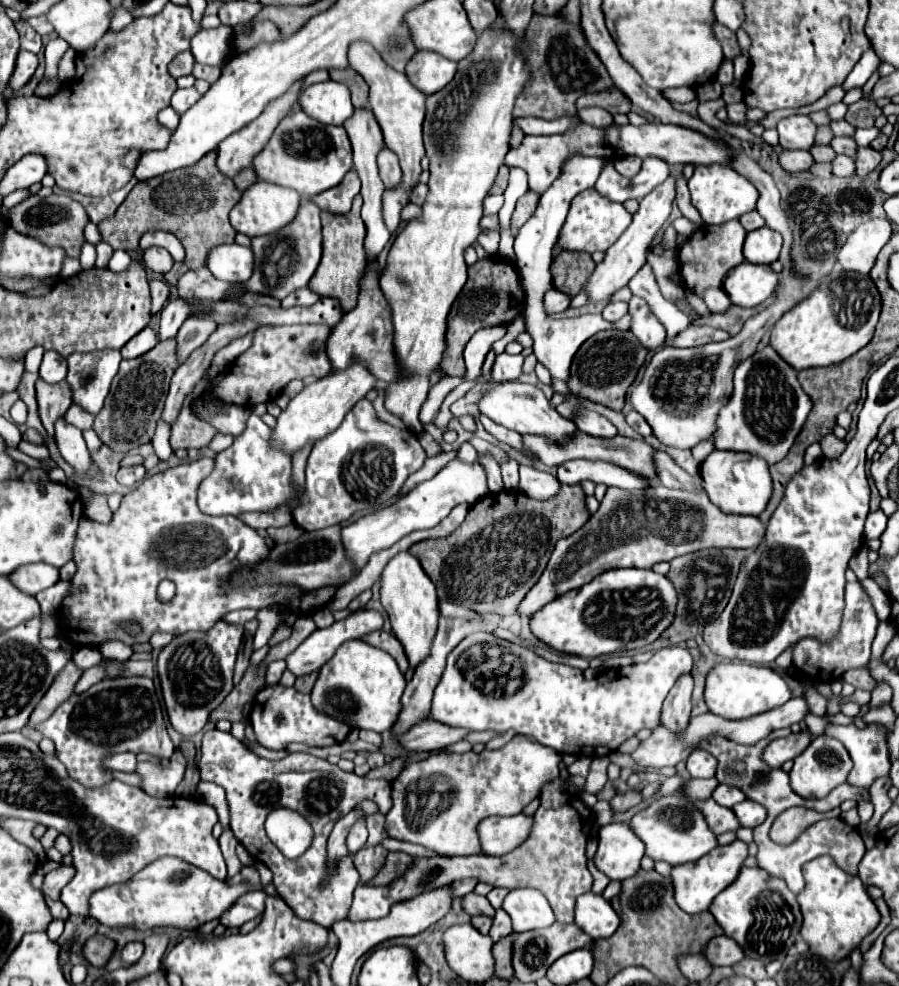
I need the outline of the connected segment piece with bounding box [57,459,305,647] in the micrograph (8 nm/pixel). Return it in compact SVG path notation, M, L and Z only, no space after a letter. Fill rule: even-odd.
M199 459L155 473L153 477L145 477L133 491L123 497L121 507L113 513L113 519L109 523L99 523L85 515L81 517L81 527L77 531L73 551L77 573L71 577L69 595L63 599L57 613L59 635L65 641L71 641L79 647L99 647L105 641L123 641L127 645L135 645L149 641L155 631L165 631L171 635L181 635L185 631L197 629L207 631L217 619L221 619L221 615L229 611L245 607L263 609L281 603L281 599L289 599L293 591L305 591L303 587L291 583L285 583L285 587L241 587L241 591L233 591L233 587L225 583L225 579L229 579L229 571L233 571L237 563L257 563L257 559L265 559L265 555L269 555L269 547L255 529L247 527L237 517L211 517L199 511L197 489L199 483L211 473L211 469L213 459ZM163 579L173 581L177 587L171 601L157 599L157 587ZM121 621L137 621L143 627L143 633L127 635L119 629Z

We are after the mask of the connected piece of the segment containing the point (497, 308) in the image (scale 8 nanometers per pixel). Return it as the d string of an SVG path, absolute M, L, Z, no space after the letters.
M479 259L475 265L469 267L469 279L465 287L461 289L459 297L455 299L449 317L447 317L447 333L445 333L445 355L441 361L441 369L449 377L465 377L465 363L463 363L463 349L467 341L475 335L475 331L483 327L493 327L493 325L509 325L517 315L523 313L525 309L525 295L519 283L519 273L517 269L499 259Z

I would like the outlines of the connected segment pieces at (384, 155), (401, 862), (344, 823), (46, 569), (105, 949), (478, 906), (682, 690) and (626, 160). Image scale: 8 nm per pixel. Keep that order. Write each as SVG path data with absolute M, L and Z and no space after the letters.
M385 145L377 155L377 167L379 167L379 175L385 187L395 187L401 181L401 167L399 167L397 155L389 151Z
M389 851L387 859L385 859L385 867L375 875L373 883L385 887L385 883L391 883L393 879L397 879L397 875L403 875L405 867L409 867L409 863L413 863L411 855L401 853L401 851Z
M359 809L351 811L349 815L345 815L341 821L335 823L331 835L329 835L329 841L327 841L327 855L329 855L329 871L333 871L333 867L337 867L337 859L343 859L347 855L347 849L345 849L345 839L347 839L347 833L349 833L349 827L355 823L355 819L363 815Z
M23 565L17 571L13 571L9 579L27 595L37 595L39 591L59 581L59 569L51 565Z
M91 937L85 947L83 947L83 955L85 959L93 965L93 967L105 967L107 961L113 957L117 949L117 943L109 937Z
M469 893L463 899L463 907L469 915L487 915L487 917L495 917L495 909L491 907L491 903L487 901L487 897Z
M685 673L681 675L681 679L677 679L661 709L661 723L667 729L683 731L687 727L691 713L691 691L693 691L693 677L691 673Z
M621 157L621 159L617 159L613 165L615 165L615 169L623 175L623 177L635 177L637 173L639 173L639 169L641 169L641 159L637 159L637 157Z

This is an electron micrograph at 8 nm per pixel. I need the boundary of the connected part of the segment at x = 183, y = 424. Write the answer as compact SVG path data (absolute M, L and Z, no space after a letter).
M201 379L197 383L197 387L193 387L193 395L189 395L189 399L185 399L185 407L181 407L181 415L177 417L177 423L173 423L173 431L171 431L173 451L205 447L211 441L211 437L217 435L217 431L213 427L209 427L209 423L205 423L203 419L197 419L197 415L193 415L193 403L197 401L197 395L201 395L201 391L205 391L205 387L209 387L209 381Z

